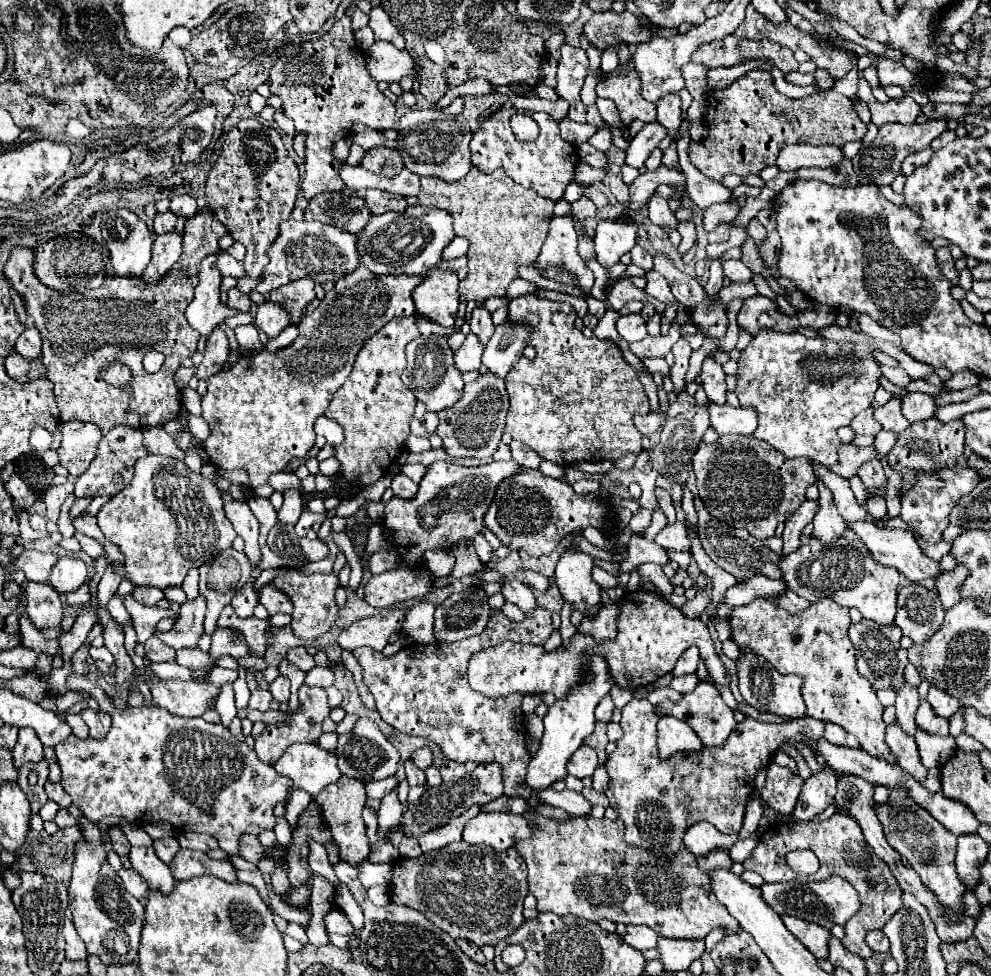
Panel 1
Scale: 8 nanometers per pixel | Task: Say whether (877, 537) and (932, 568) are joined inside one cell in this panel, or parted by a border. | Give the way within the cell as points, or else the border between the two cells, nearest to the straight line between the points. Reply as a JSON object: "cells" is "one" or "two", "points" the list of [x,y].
{"cells":"one","points":[[905,549]]}

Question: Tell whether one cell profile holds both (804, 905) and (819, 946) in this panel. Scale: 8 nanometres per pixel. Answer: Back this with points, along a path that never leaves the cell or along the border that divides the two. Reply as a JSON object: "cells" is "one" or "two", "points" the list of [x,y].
{"cells":"two","points":[[781,915],[789,914],[790,916],[813,922],[818,926],[823,926],[830,931]]}

